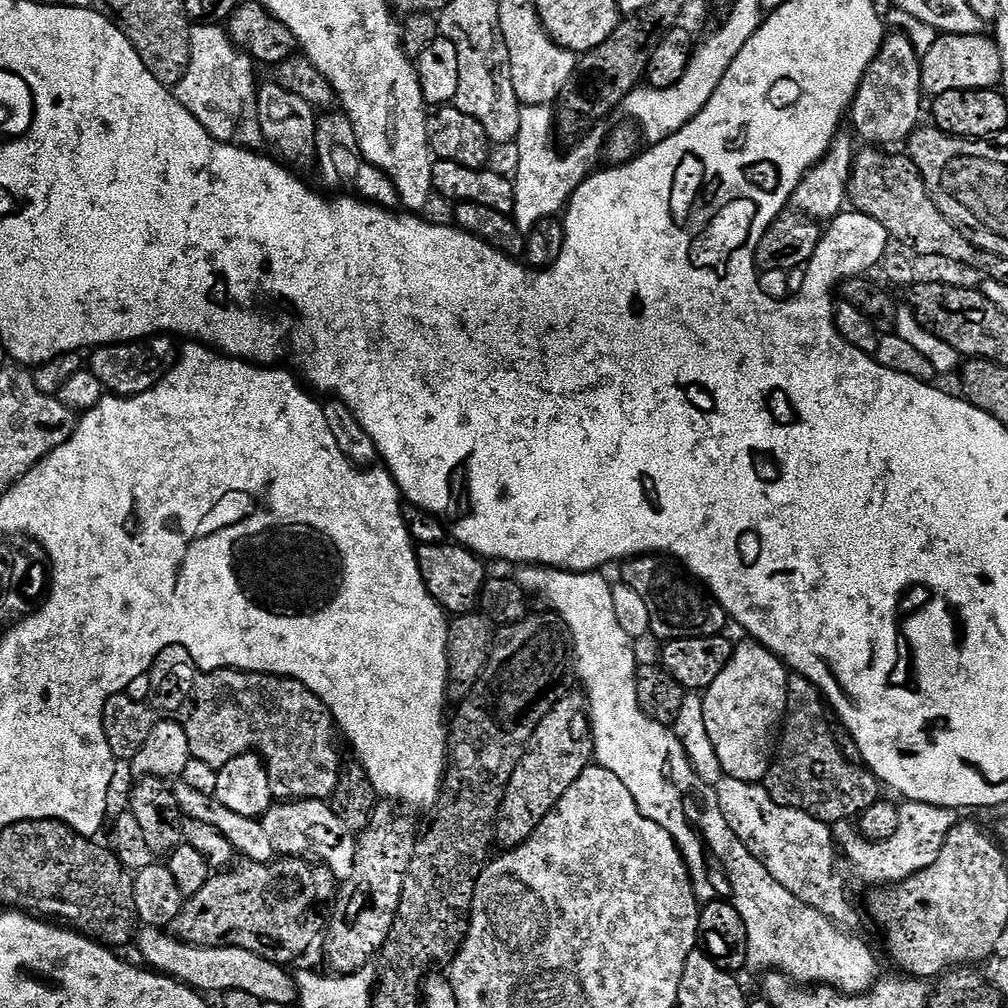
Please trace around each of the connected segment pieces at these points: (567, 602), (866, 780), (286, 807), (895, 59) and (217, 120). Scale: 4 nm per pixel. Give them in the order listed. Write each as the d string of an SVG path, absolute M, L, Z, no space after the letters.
M527 565L521 567L516 574L516 581L529 593L544 592L549 602L554 606L553 611L561 620L561 623L567 628L573 649L574 656L580 659L580 678L584 682L584 693L588 699L589 715L592 722L592 740L595 742L595 750L593 757L595 763L604 769L609 769L616 778L621 779L622 784L626 786L626 790L630 791L631 797L638 806L638 810L642 810L642 814L646 818L650 818L654 822L658 822L658 826L662 826L668 834L670 834L676 845L679 846L680 852L684 855L684 861L688 864L688 873L692 876L692 883L696 886L697 899L702 902L707 902L714 899L728 900L734 906L734 910L738 910L738 914L742 914L742 922L746 922L746 938L748 939L748 958L751 967L760 968L759 970L775 970L784 972L788 975L788 979L793 982L799 982L804 986L831 986L841 990L847 989L847 984L864 984L860 986L871 986L876 983L878 973L876 973L876 960L872 957L872 952L860 940L855 940L852 936L847 936L845 929L841 925L835 924L830 918L826 918L826 914L822 914L818 910L814 910L814 906L806 906L806 902L802 902L798 898L794 898L794 894L790 894L790 890L786 890L786 886L782 886L778 882L774 882L774 878L770 874L770 870L766 870L766 866L762 866L762 862L758 862L758 858L754 858L750 854L750 850L746 850L746 846L731 830L729 823L726 822L725 816L722 814L722 808L718 804L718 796L714 786L710 786L695 771L693 765L688 759L681 740L676 735L675 729L664 726L652 717L645 714L639 704L637 694L636 672L638 660L631 646L634 646L634 640L624 632L621 627L614 609L614 598L611 581L607 581L599 571L595 572L570 572L564 569L545 568L544 565Z
M789 675L788 708L784 711L782 731L778 736L778 751L762 783L770 798L778 802L778 806L802 810L816 820L822 820L829 826L836 826L839 820L848 820L851 816L852 819L859 817L860 813L874 806L874 802L881 799L882 785L867 767L846 759L842 750L838 750L836 736L832 733L830 716L828 720L827 715L829 716L826 711L826 701L820 695L820 689L815 688L805 676Z
M290 800L287 802L273 803L262 817L267 836L273 842L273 850L284 858L308 858L322 862L324 867L332 873L337 881L347 880L348 875L354 870L354 854L356 853L357 837L342 822L338 822L338 814L331 803L323 800Z
M894 32L894 35L891 33L885 37L878 55L874 58L874 62L864 72L863 80L859 84L859 89L852 100L850 109L850 121L852 120L857 132L855 132L855 135L858 138L860 136L864 140L863 143L872 146L892 146L888 144L903 143L919 127L922 98L924 99L924 91L921 86L920 61L920 56L916 53L916 48L907 35Z
M193 23L190 66L179 84L175 85L174 95L216 140L237 146L256 146L256 143L261 143L262 137L260 119L256 113L258 83L252 67L252 57L243 48L236 47L220 24Z

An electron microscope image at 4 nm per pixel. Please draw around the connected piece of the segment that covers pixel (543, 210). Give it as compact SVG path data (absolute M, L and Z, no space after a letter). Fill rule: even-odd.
M529 104L521 107L520 125L514 141L516 189L514 190L514 206L511 211L521 232L527 234L538 222L553 219L557 214L565 211L572 192L587 176L592 175L597 167L596 159L602 156L606 140L605 137L596 135L589 134L575 141L569 152L559 152L556 149L557 137L554 135L553 109L546 104ZM552 132L554 137L552 137Z

